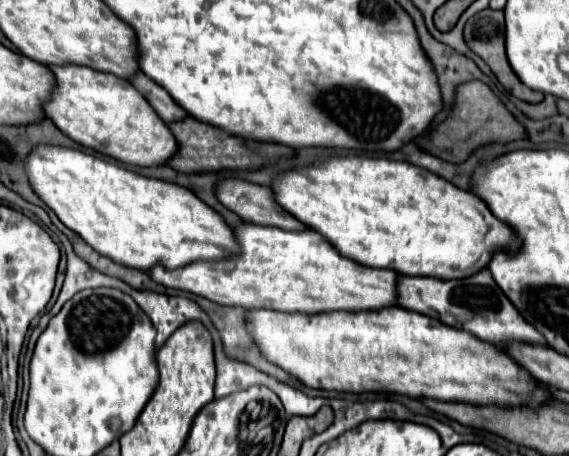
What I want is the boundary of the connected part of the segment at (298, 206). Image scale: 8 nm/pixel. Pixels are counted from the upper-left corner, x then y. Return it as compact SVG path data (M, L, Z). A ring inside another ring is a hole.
M332 157L278 175L272 191L288 213L322 233L340 255L402 275L462 279L488 267L494 251L514 253L520 247L516 231L496 219L478 195L406 161Z

